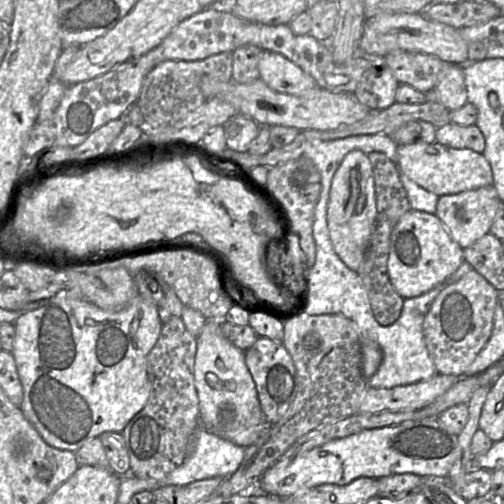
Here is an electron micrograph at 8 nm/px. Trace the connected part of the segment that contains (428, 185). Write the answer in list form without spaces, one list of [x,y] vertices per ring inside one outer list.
[[[438,142],[398,145],[397,167],[420,187],[437,196],[457,194],[493,185],[493,173],[482,153],[470,149],[455,149]]]

